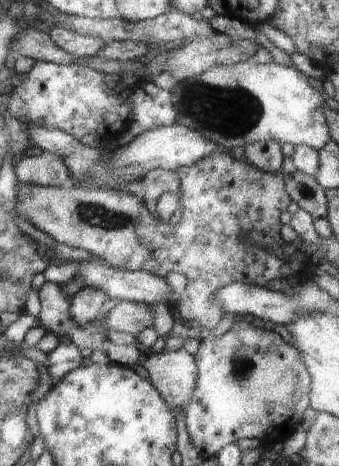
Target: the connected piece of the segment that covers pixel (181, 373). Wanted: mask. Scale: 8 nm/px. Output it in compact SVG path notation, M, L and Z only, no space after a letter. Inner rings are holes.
M184 348L175 352L152 353L143 366L150 375L149 382L168 407L182 408L191 402L198 372L193 356Z

